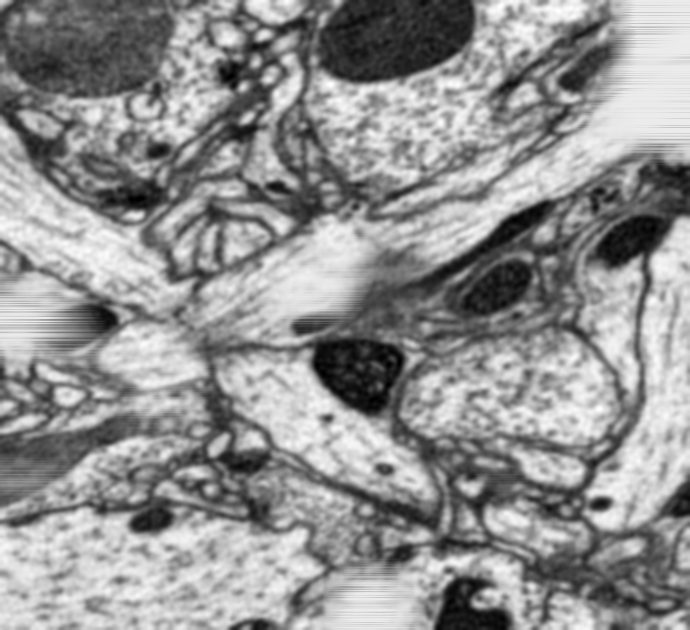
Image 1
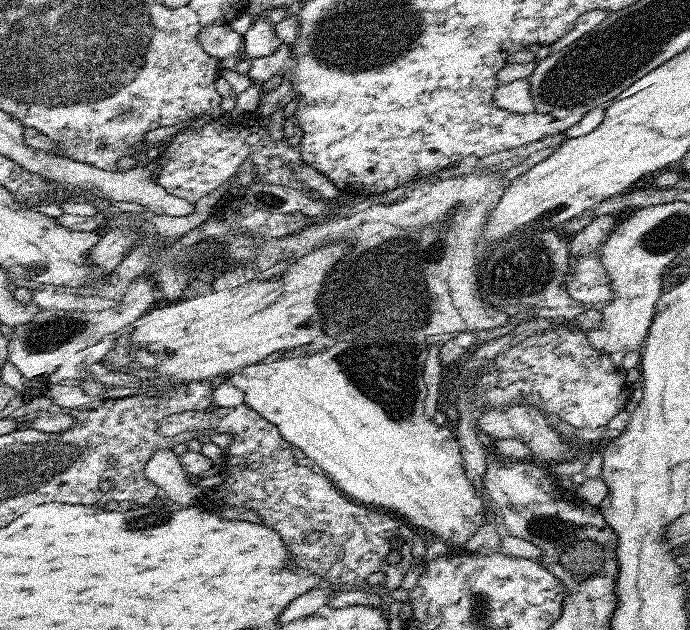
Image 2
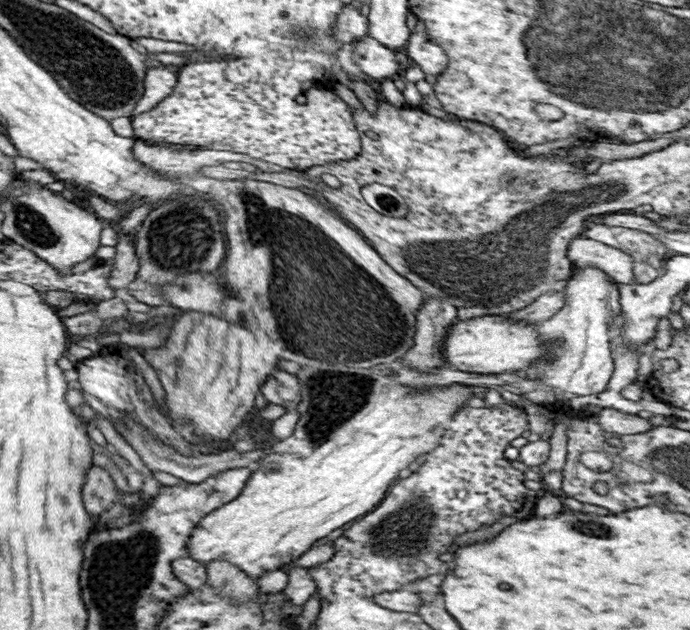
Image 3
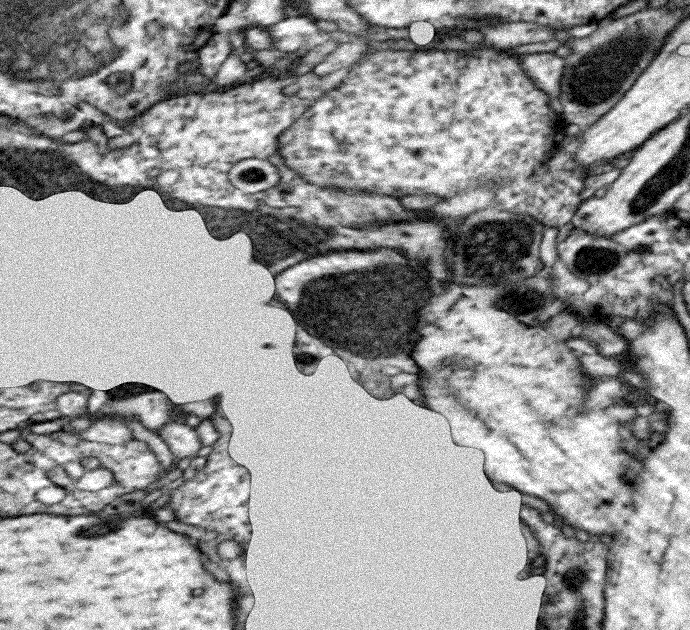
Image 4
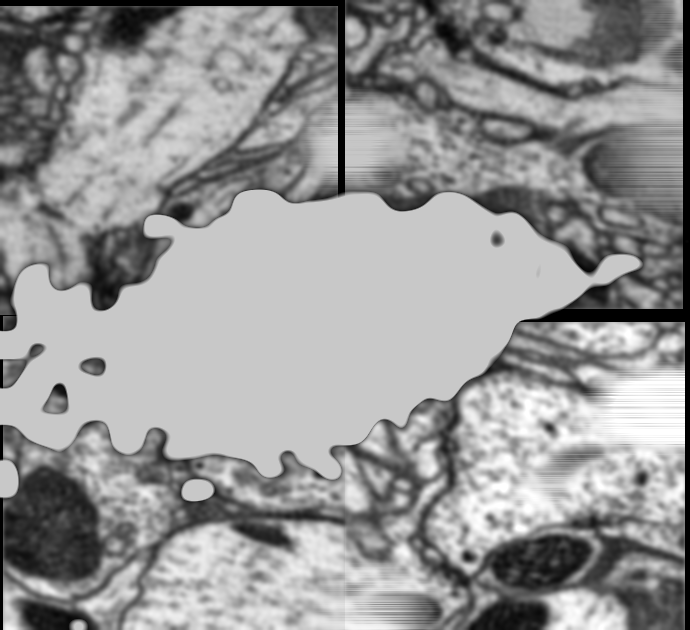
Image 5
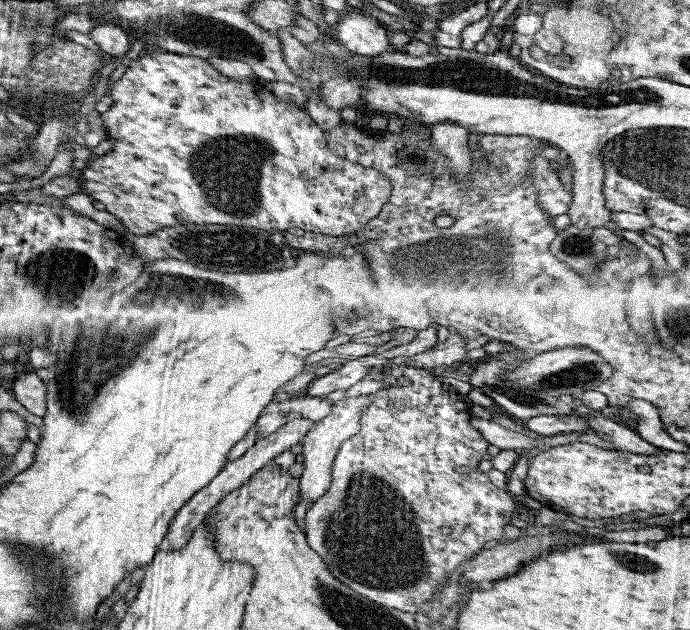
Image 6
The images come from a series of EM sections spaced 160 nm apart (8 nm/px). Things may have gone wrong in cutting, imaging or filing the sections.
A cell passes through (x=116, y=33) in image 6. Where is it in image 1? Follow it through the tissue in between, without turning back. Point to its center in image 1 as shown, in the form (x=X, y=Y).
(x=526, y=94)

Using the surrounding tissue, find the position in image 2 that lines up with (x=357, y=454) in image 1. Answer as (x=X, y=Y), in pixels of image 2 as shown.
(x=376, y=448)

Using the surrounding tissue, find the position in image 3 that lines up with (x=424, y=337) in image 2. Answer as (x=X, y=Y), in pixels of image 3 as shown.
(x=287, y=352)

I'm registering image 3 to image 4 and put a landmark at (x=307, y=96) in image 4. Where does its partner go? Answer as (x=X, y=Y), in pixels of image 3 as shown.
(x=348, y=109)

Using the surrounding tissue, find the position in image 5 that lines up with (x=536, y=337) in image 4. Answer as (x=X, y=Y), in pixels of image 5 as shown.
(x=159, y=16)

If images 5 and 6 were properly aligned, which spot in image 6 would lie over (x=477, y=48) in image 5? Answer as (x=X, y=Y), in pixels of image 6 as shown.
(x=511, y=61)

